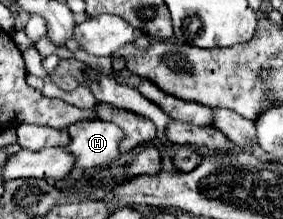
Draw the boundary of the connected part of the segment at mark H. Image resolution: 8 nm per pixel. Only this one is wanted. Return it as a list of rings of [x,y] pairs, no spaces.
[[[88,119],[64,127],[64,133],[70,135],[70,143],[64,145],[64,149],[72,151],[72,157],[76,159],[74,167],[110,167],[120,157],[118,143],[124,133],[110,121]]]

